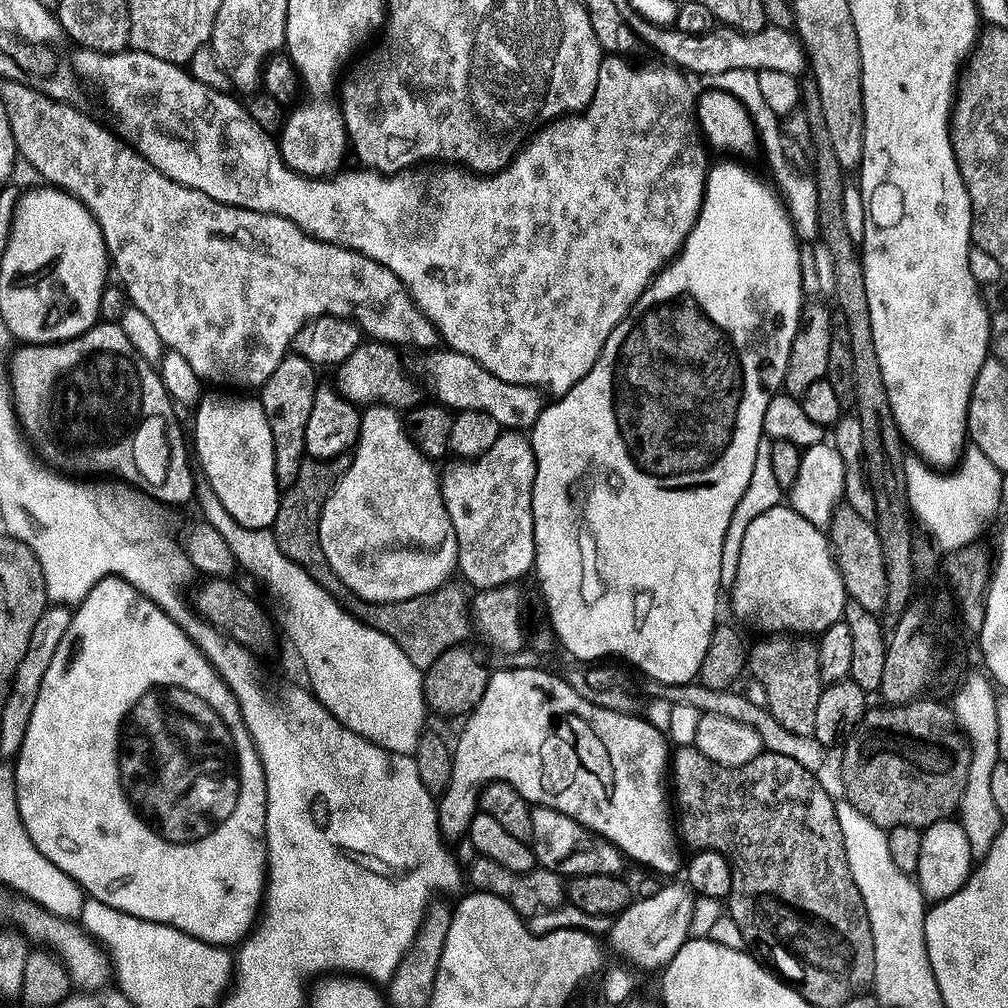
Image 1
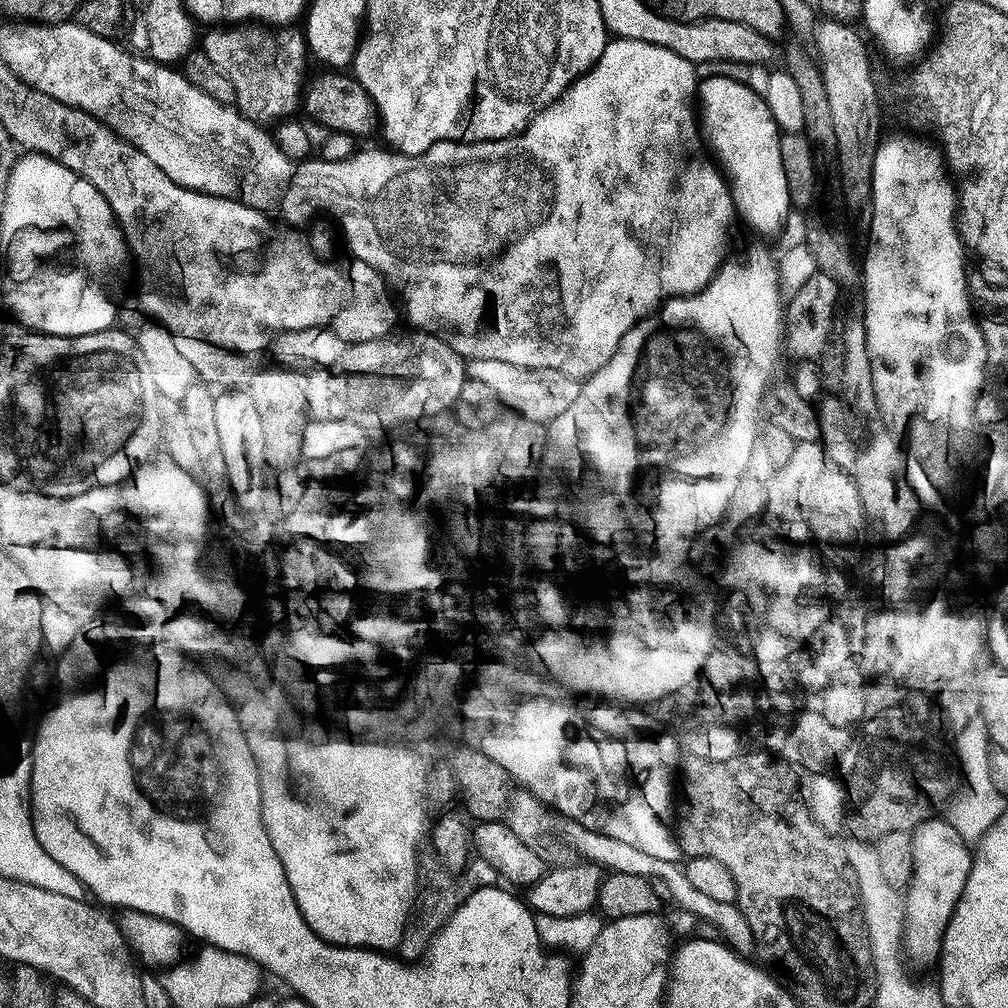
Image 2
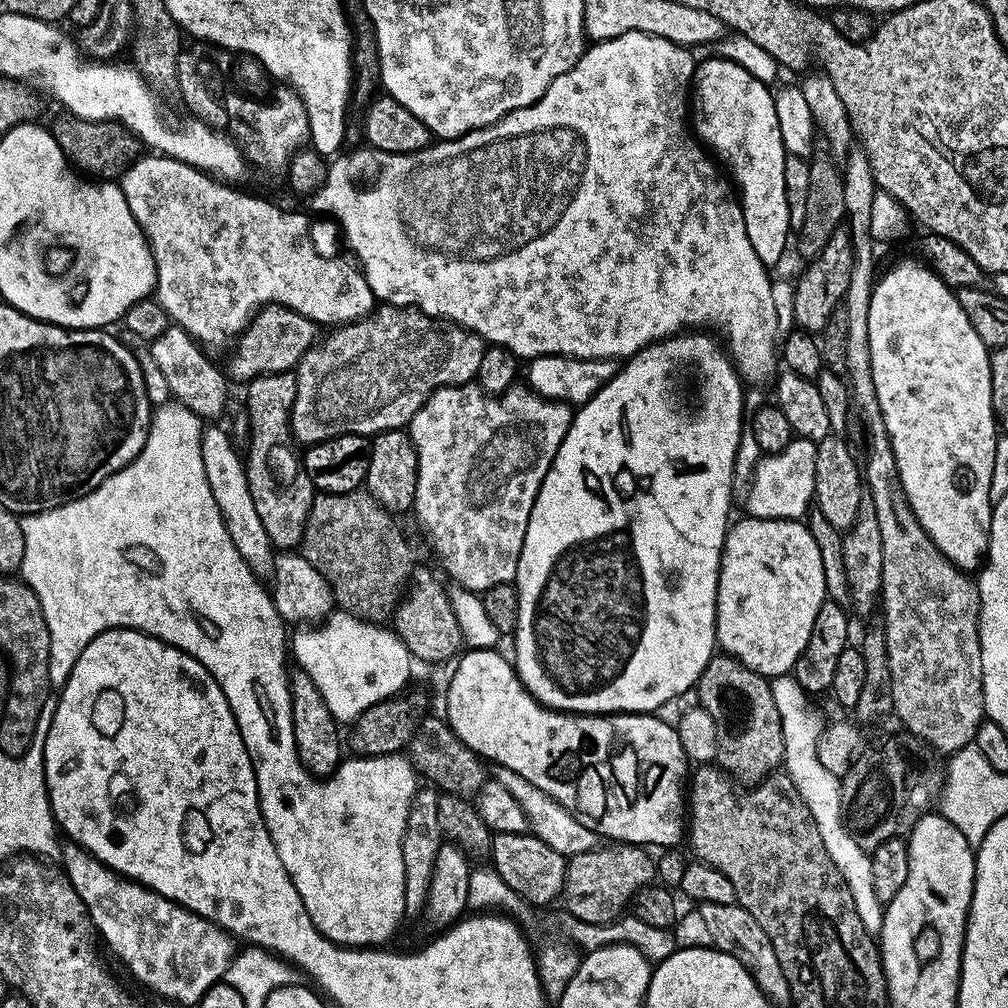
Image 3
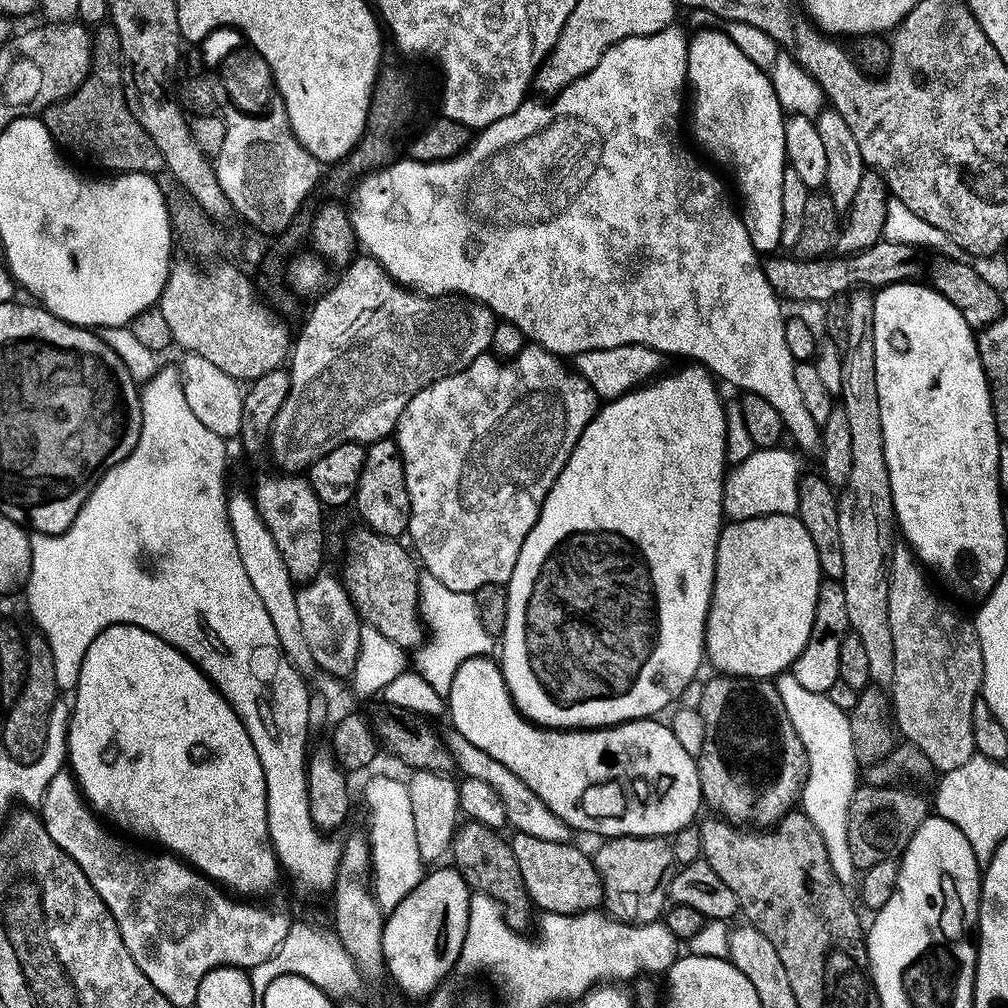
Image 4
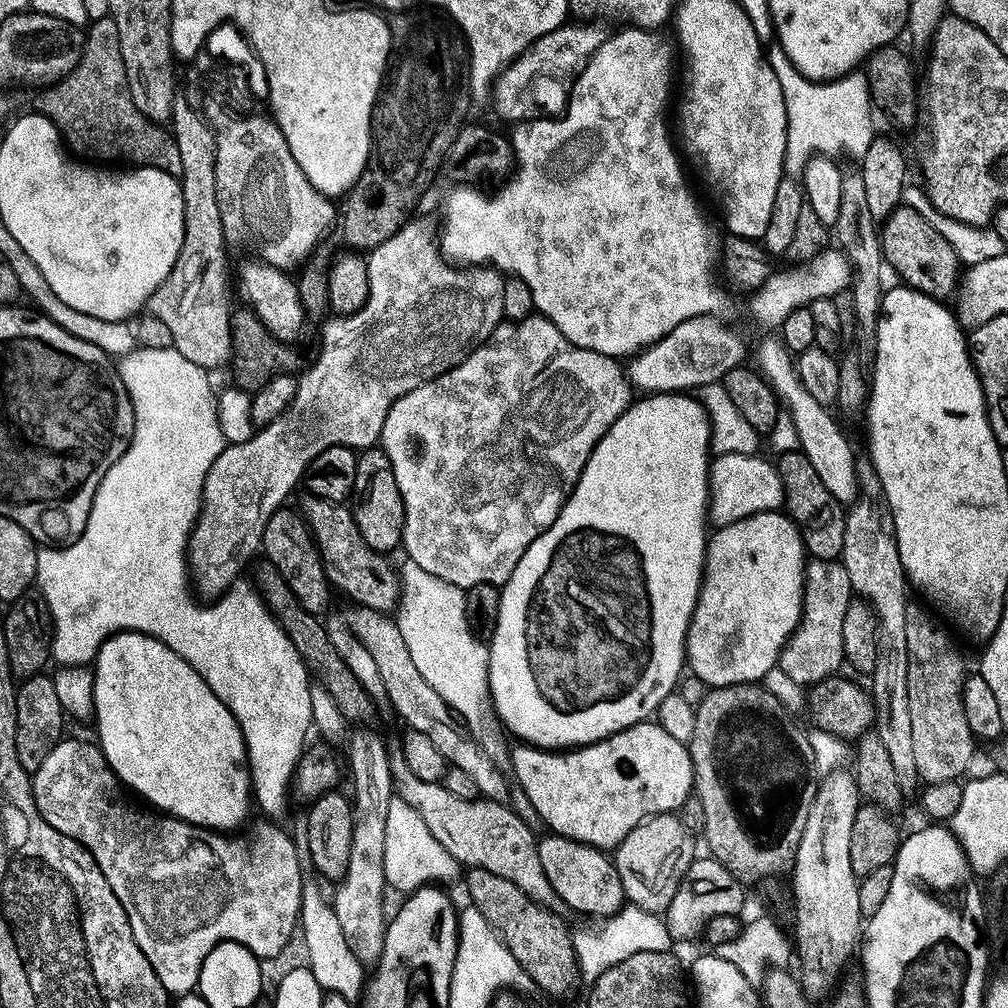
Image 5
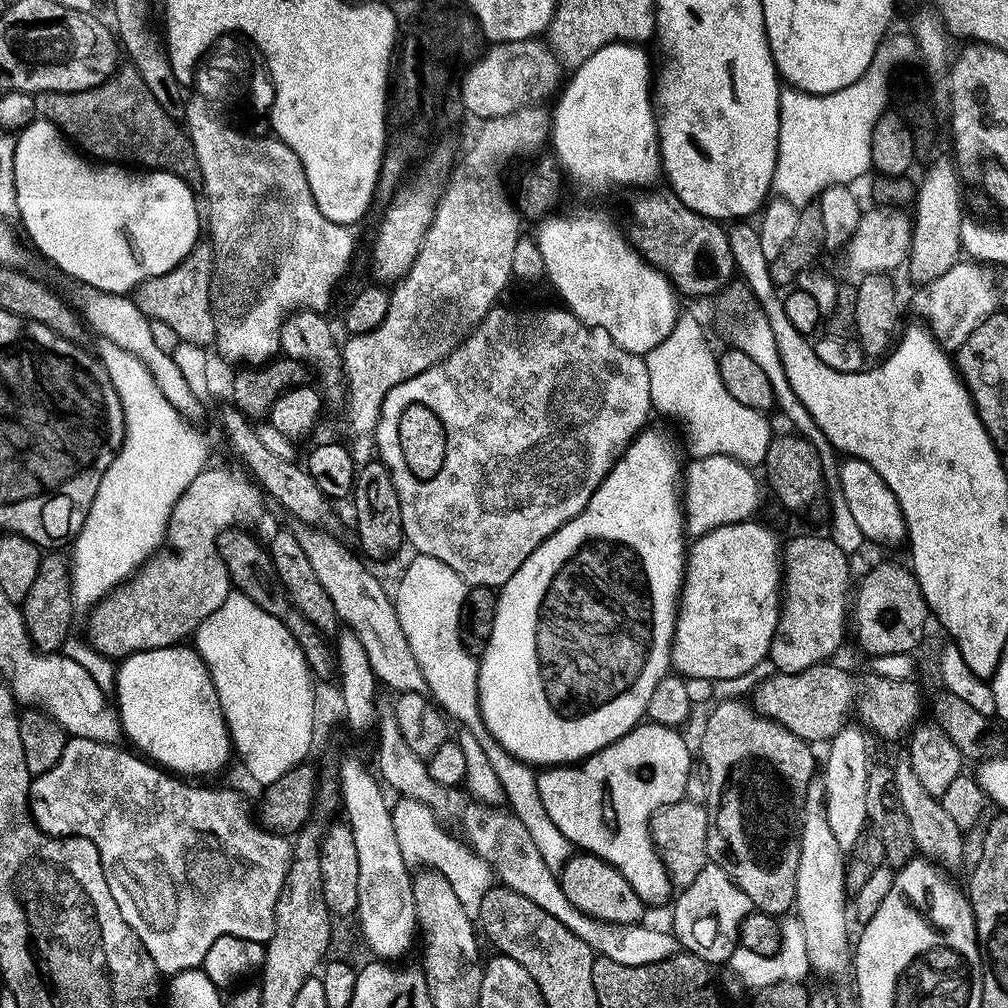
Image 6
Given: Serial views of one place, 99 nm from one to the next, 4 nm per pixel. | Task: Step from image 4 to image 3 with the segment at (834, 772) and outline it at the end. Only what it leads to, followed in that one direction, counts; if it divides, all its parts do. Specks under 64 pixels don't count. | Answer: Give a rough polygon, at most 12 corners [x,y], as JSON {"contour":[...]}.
{"contour":[[793,675],[771,686],[787,775],[838,866],[862,926],[885,905],[872,857],[844,823],[841,777],[819,760],[824,716]]}

